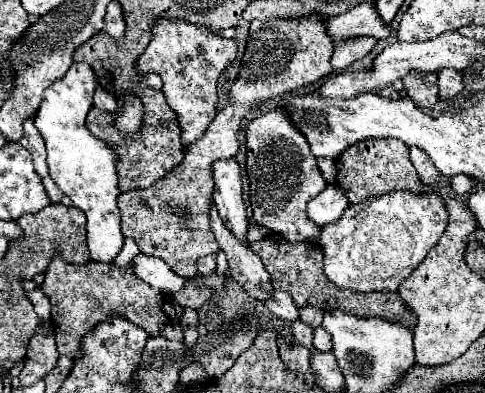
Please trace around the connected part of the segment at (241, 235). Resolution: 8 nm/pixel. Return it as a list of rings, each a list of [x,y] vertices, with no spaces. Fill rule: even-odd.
[[[234,158],[214,162],[214,204],[224,220],[224,226],[238,238],[238,242],[248,244],[248,220],[242,202],[242,178],[240,166]]]

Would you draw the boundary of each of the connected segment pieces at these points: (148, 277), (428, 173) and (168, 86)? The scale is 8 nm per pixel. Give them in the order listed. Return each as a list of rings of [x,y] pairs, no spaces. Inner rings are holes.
[[[148,256],[148,262],[144,262],[144,260],[146,258],[134,258],[130,266],[134,268],[134,274],[138,278],[142,278],[144,282],[148,282],[152,288],[156,288],[164,294],[174,294],[184,288],[184,278],[174,274],[164,260],[156,258],[156,256]]]
[[[410,148],[410,160],[420,176],[420,180],[428,186],[434,186],[440,178],[440,172],[436,170],[436,166],[430,162],[428,154],[424,154],[420,148]]]
[[[156,18],[150,44],[138,58],[138,70],[154,72],[162,78],[162,92],[170,108],[178,114],[184,148],[198,140],[216,116],[216,82],[220,74],[232,64],[236,52],[236,40],[224,38],[220,32],[210,32],[200,24],[190,24],[180,18]]]

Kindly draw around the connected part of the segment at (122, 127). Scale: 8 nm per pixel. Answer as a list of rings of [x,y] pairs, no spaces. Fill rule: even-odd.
[[[134,94],[126,96],[124,100],[126,100],[126,104],[124,104],[124,110],[120,112],[120,116],[116,118],[116,126],[118,126],[118,130],[126,136],[126,134],[136,134],[136,132],[140,132],[144,108],[142,108],[142,102],[140,102]]]

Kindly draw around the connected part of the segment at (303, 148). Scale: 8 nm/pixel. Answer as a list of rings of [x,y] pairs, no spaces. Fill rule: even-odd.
[[[272,110],[258,116],[246,124],[244,134],[250,206],[256,224],[266,226],[288,242],[314,242],[322,228],[308,218],[306,204],[326,188],[326,180],[322,178],[304,136],[292,126],[292,122],[288,122],[288,114],[284,114],[284,110]]]

